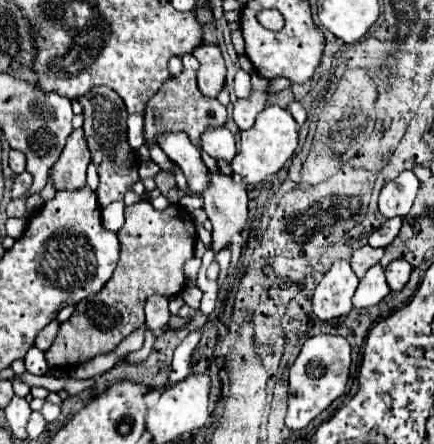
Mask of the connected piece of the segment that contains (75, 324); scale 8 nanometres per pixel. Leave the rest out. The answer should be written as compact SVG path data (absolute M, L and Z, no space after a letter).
M139 201L135 205L129 205L125 207L125 225L117 233L117 237L121 243L121 259L111 281L107 281L107 285L97 295L91 295L85 301L79 301L75 307L75 313L65 323L59 325L59 333L51 349L45 351L45 359L49 367L73 367L77 363L93 359L95 355L111 353L131 331L139 329L145 323L143 307L149 295L159 293L159 295L173 297L183 291L185 287L183 265L193 257L193 245L195 245L197 233L189 213L181 205L169 205L163 211L155 211L155 207L149 201Z

